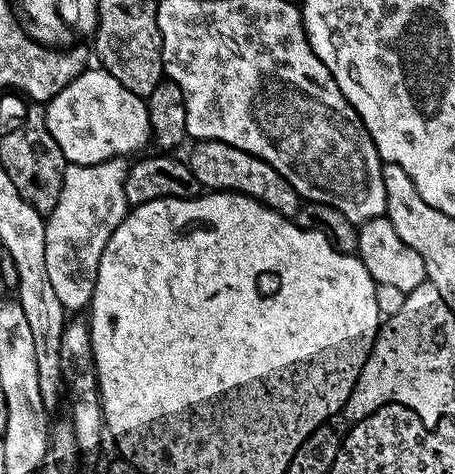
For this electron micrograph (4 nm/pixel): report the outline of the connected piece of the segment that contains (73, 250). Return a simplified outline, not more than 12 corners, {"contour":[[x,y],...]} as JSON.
{"contour":[[123,157],[66,164],[45,217],[47,275],[88,310],[127,212]]}

